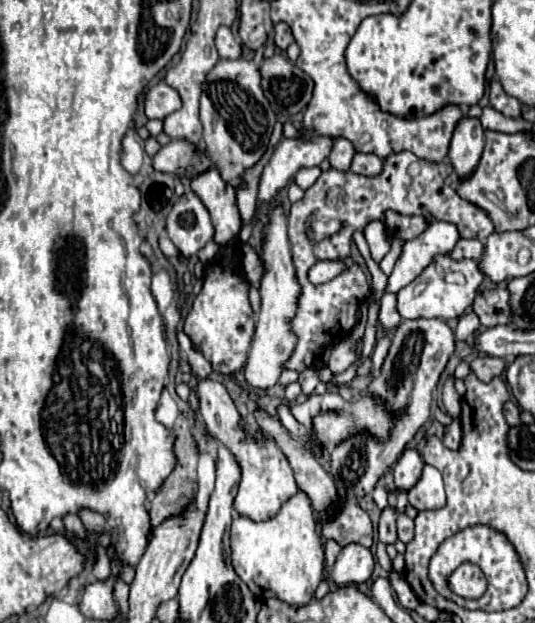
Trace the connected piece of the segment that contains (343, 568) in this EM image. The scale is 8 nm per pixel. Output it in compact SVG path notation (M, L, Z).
M352 542L344 546L342 552L338 554L330 576L338 586L360 584L372 576L372 568L374 568L374 558L370 550L364 548L362 544Z

